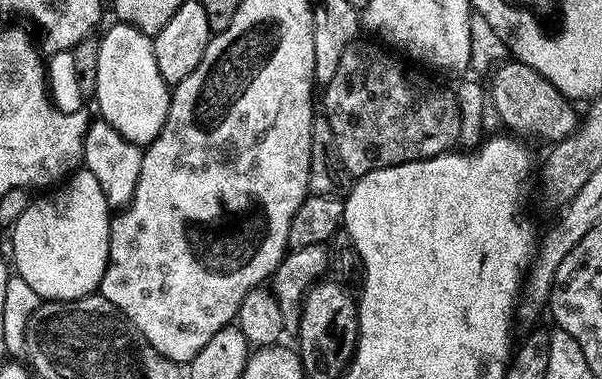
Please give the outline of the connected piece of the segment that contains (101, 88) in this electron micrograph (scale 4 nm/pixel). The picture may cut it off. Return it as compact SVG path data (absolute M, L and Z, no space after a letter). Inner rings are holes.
M114 22L111 25L105 35L100 36L98 40L97 79L93 97L95 103L97 101L100 111L98 114L102 120L107 121L119 134L124 135L125 139L129 139L137 146L146 147L154 142L164 129L168 109L171 106L172 92L157 68L154 40L131 24Z

